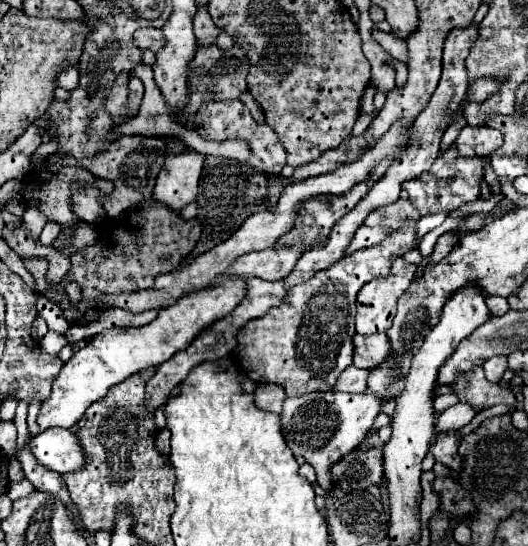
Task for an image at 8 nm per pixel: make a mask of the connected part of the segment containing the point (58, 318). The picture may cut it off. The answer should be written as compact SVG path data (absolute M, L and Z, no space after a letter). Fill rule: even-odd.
M39 295L39 299L37 299L37 311L47 321L47 325L49 325L51 331L57 331L57 333L65 333L67 331L69 323L65 321L63 311L61 311L61 307L57 303L53 303L47 297Z

